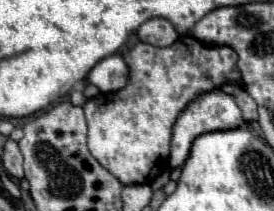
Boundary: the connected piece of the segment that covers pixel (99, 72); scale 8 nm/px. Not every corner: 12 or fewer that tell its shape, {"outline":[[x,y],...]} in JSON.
{"outline":[[119,54],[97,62],[85,82],[101,92],[127,84],[127,64]]}

